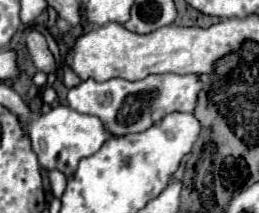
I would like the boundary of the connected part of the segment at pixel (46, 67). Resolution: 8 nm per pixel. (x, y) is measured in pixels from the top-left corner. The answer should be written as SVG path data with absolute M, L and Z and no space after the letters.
M27 30L27 50L35 62L35 66L43 72L53 72L55 70L55 58L47 48L47 40L43 36L43 32L39 30Z

